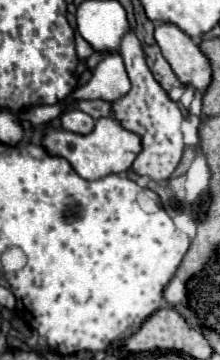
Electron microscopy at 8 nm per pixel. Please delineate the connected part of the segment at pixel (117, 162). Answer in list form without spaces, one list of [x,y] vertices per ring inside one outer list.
[[[102,117],[96,121],[94,129],[88,135],[78,135],[64,129],[58,131],[54,127],[46,127],[42,147],[46,149],[48,155],[64,157],[76,169],[80,177],[100,179],[110,173],[126,173],[132,167],[136,155],[142,151],[142,139],[136,133],[126,131],[116,119]]]

